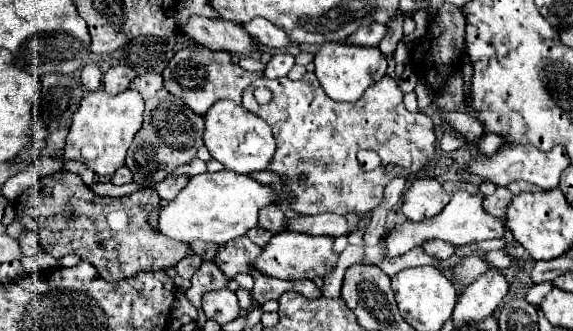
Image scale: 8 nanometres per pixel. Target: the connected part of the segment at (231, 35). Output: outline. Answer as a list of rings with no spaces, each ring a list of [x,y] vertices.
[[[191,16],[183,26],[183,32],[199,46],[211,50],[227,50],[233,54],[249,54],[255,50],[251,36],[235,22],[211,20],[205,16]]]

